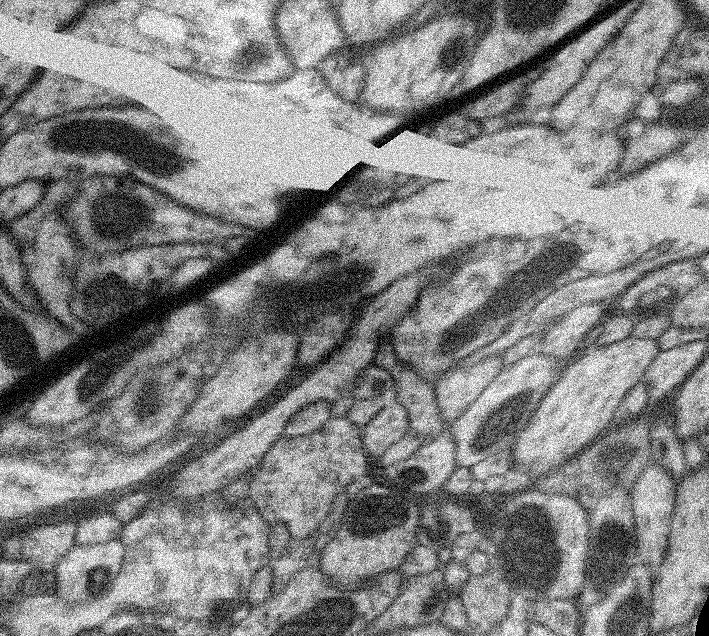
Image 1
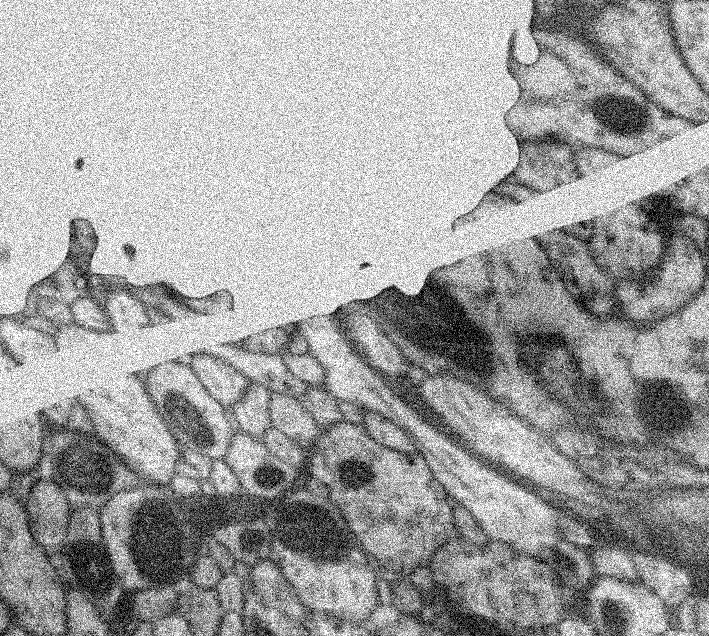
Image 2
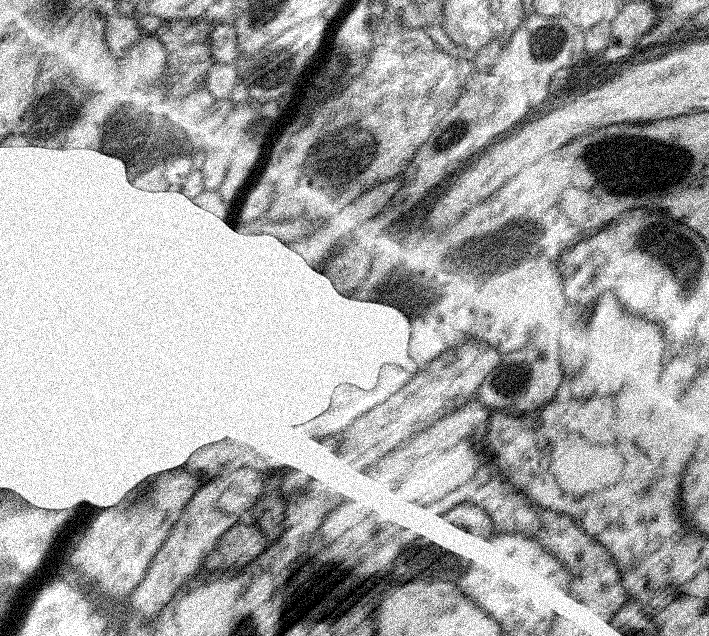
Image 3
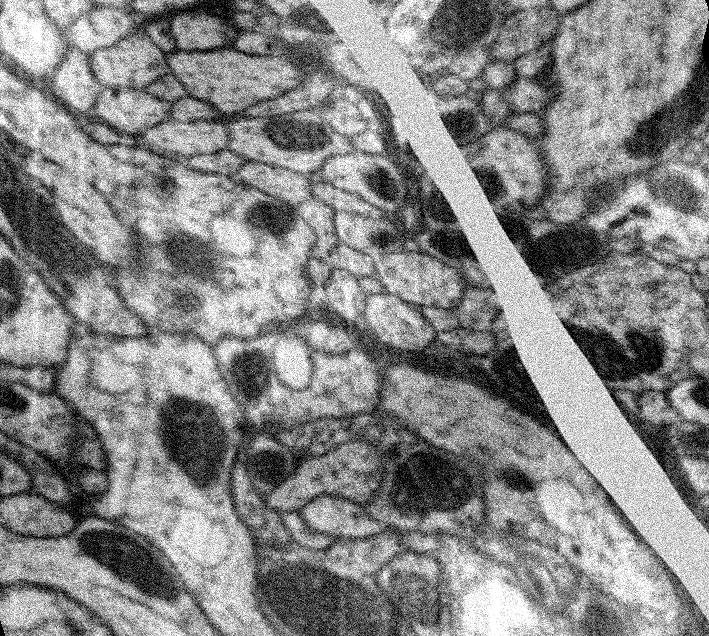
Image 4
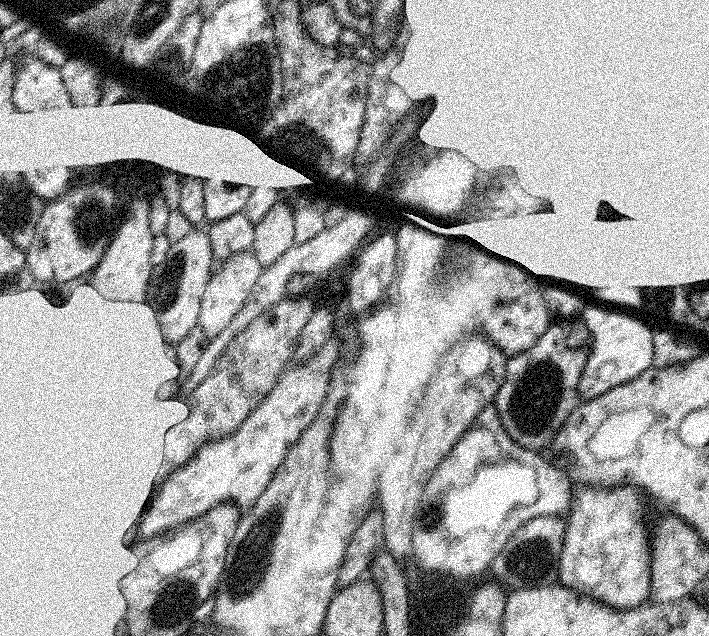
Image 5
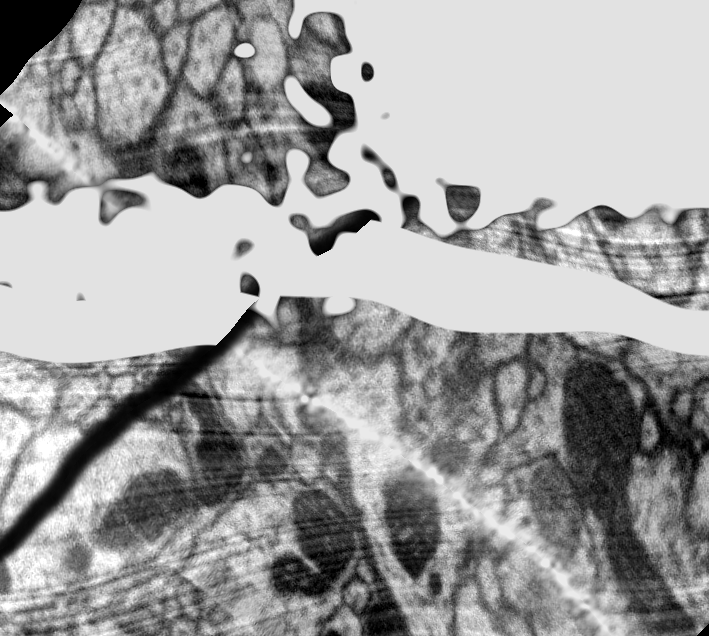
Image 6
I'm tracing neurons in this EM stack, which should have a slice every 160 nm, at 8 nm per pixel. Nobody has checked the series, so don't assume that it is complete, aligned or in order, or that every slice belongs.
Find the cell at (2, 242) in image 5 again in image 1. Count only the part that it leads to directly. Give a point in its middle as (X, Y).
(653, 504)

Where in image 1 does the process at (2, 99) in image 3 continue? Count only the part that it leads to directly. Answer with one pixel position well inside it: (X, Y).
(694, 559)

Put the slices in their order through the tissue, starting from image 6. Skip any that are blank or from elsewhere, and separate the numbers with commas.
6, 4, 1, 2, 3, 5

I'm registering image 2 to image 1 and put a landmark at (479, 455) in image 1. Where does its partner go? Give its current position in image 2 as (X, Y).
(197, 441)

